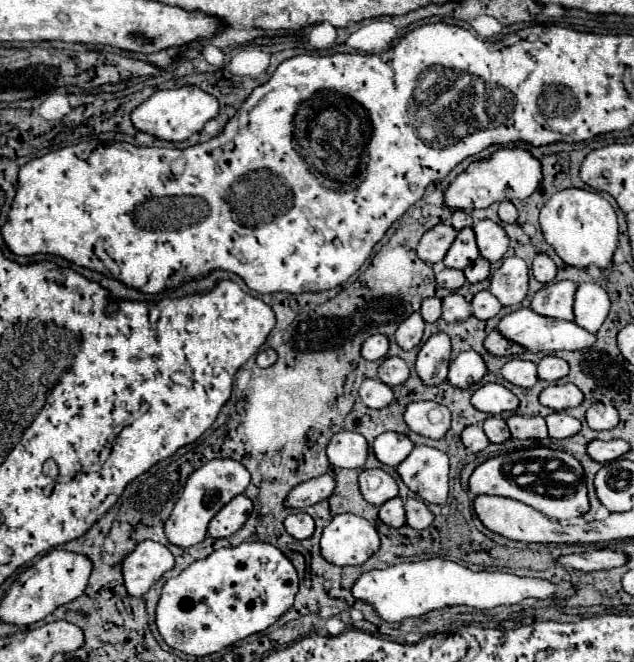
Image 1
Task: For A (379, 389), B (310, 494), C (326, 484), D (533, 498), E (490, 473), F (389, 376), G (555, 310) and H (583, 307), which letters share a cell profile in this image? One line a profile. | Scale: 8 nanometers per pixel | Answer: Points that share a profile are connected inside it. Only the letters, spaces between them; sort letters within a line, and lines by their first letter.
A
B C
D E
F
G
H

